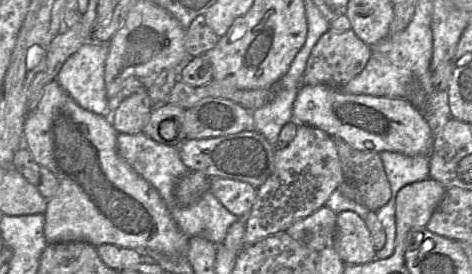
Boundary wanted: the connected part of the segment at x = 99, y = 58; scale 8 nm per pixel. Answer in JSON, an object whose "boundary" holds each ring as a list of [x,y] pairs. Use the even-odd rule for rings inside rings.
{"boundary":[[[86,42],[64,62],[56,80],[83,109],[104,116],[111,123],[114,105],[107,97],[104,81],[107,54],[108,43]]]}

